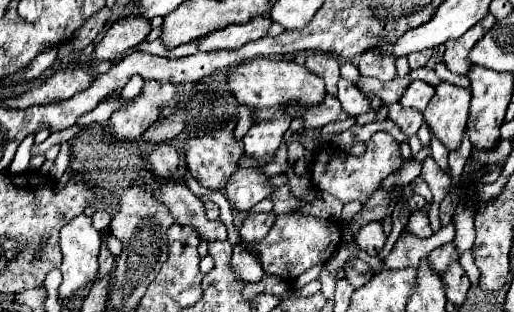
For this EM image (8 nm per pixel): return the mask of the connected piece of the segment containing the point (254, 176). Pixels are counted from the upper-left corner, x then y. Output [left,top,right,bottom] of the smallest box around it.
[225,169,269,211]

